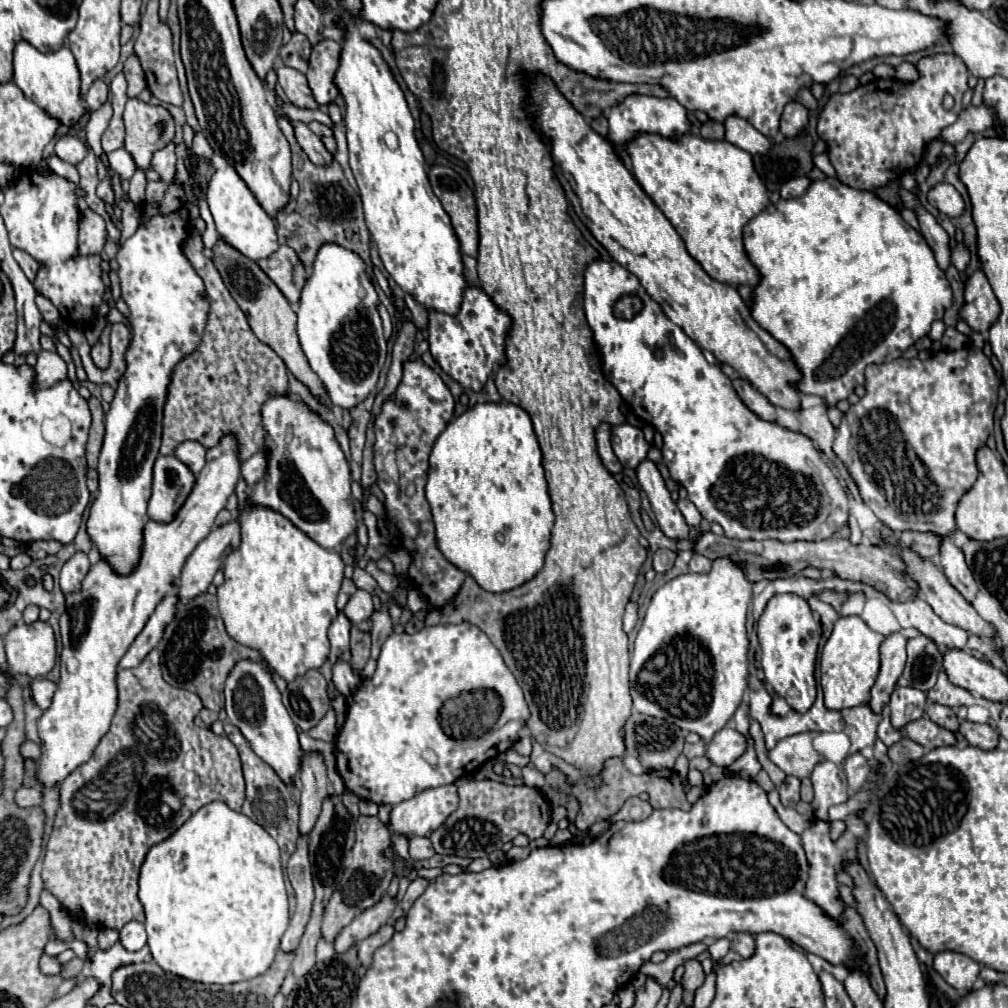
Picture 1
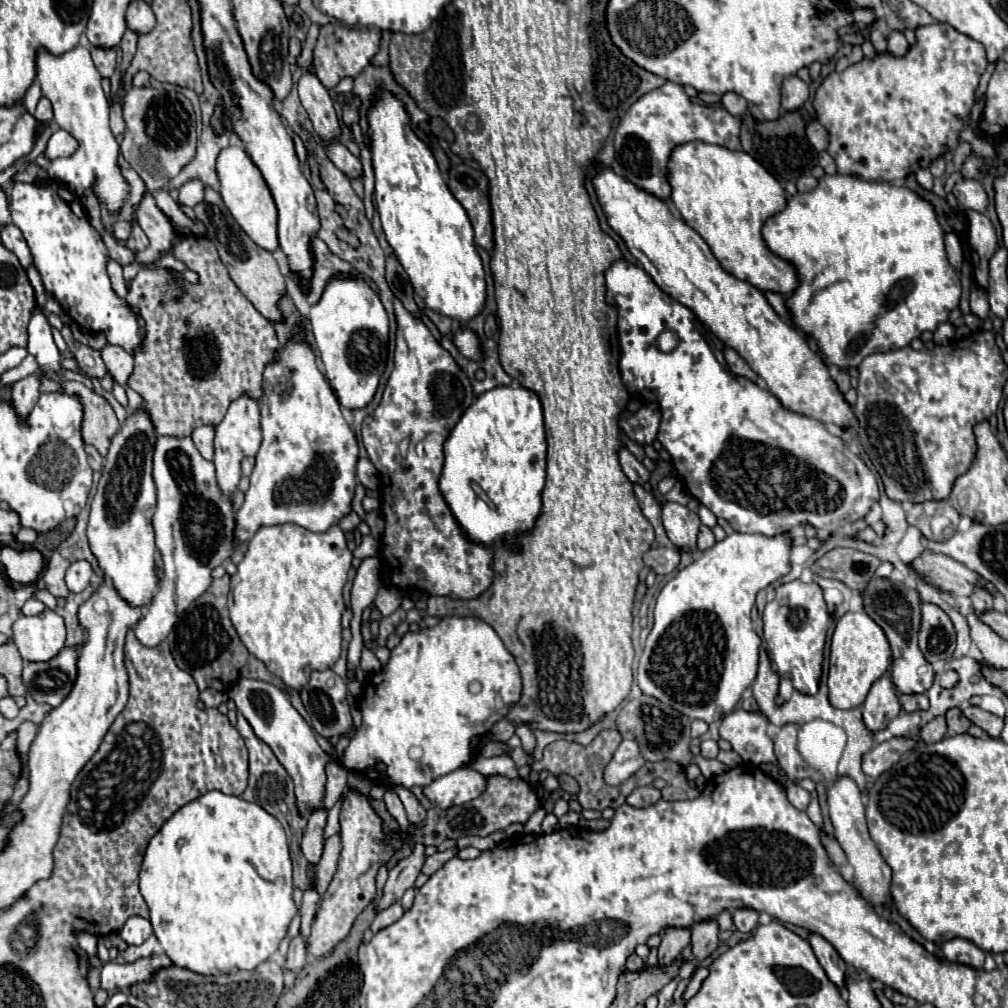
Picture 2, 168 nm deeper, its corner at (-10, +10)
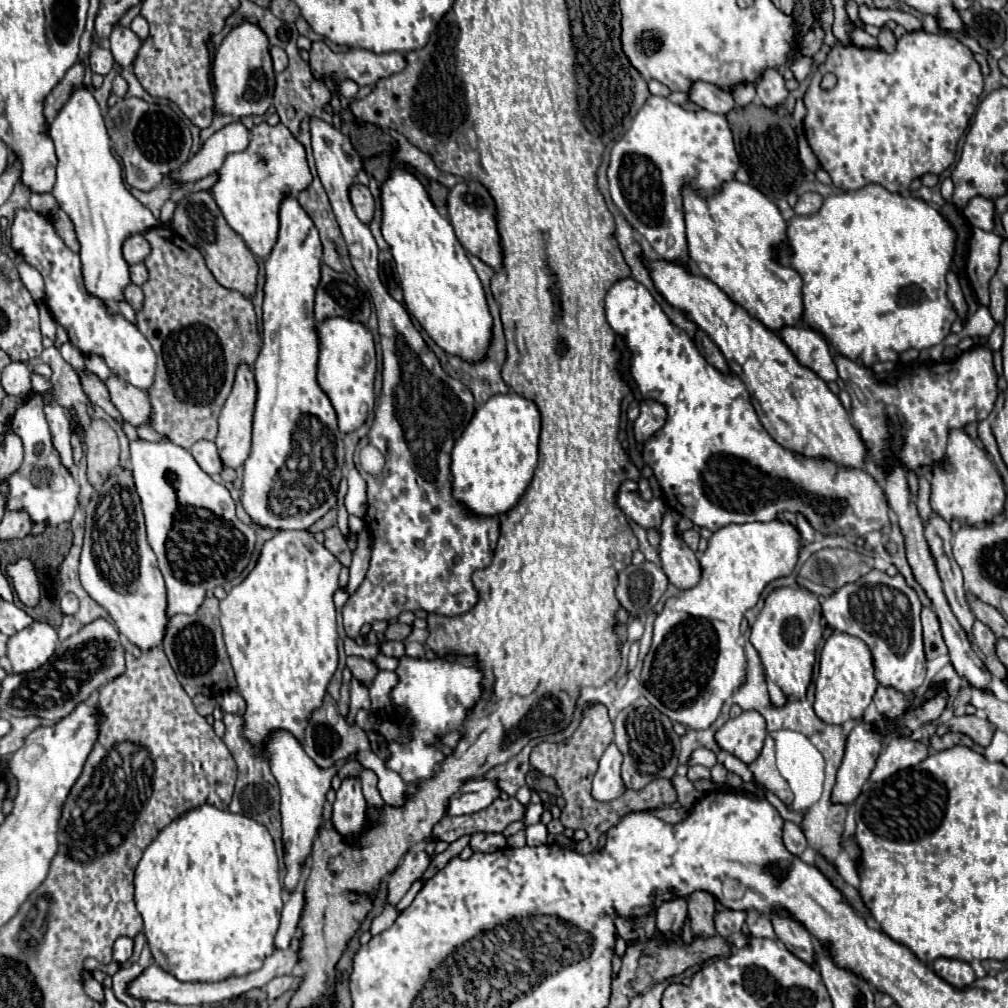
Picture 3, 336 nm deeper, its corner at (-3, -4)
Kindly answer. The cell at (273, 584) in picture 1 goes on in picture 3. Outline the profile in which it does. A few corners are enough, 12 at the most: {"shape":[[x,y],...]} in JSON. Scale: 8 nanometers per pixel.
{"shape":[[307,530],[221,600],[243,734],[303,742],[337,670],[341,564]]}

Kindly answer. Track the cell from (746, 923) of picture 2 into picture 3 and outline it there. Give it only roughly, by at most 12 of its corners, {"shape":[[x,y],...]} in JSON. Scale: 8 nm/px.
{"shape":[[743,910],[715,912],[715,930],[729,938],[745,924]]}

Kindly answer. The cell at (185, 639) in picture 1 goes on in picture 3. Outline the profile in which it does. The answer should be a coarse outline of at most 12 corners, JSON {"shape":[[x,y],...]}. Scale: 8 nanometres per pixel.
{"shape":[[219,600],[169,618],[161,648],[185,692],[217,696],[233,670]]}

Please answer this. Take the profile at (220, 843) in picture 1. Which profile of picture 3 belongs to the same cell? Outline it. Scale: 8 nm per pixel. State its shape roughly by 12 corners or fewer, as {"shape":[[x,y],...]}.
{"shape":[[209,804],[143,852],[135,902],[181,982],[275,950],[273,838]]}

